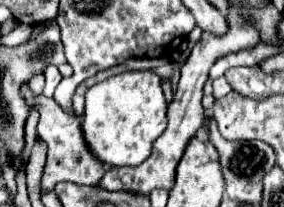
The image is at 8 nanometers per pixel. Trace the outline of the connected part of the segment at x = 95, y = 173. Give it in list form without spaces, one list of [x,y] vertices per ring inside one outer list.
[[[24,84],[20,88],[20,92],[22,92],[22,98],[26,100],[26,104],[40,112],[38,136],[48,146],[48,160],[46,160],[46,168],[44,168],[44,176],[42,176],[42,190],[44,190],[44,186],[48,186],[48,190],[52,190],[54,184],[58,184],[58,182],[94,186],[102,178],[106,168],[100,166],[100,162],[96,162],[96,158],[92,158],[92,154],[88,154],[88,146],[84,146],[84,138],[80,138],[80,118],[64,114],[62,108],[54,102],[54,98],[46,98],[44,94],[36,96],[28,84]]]

